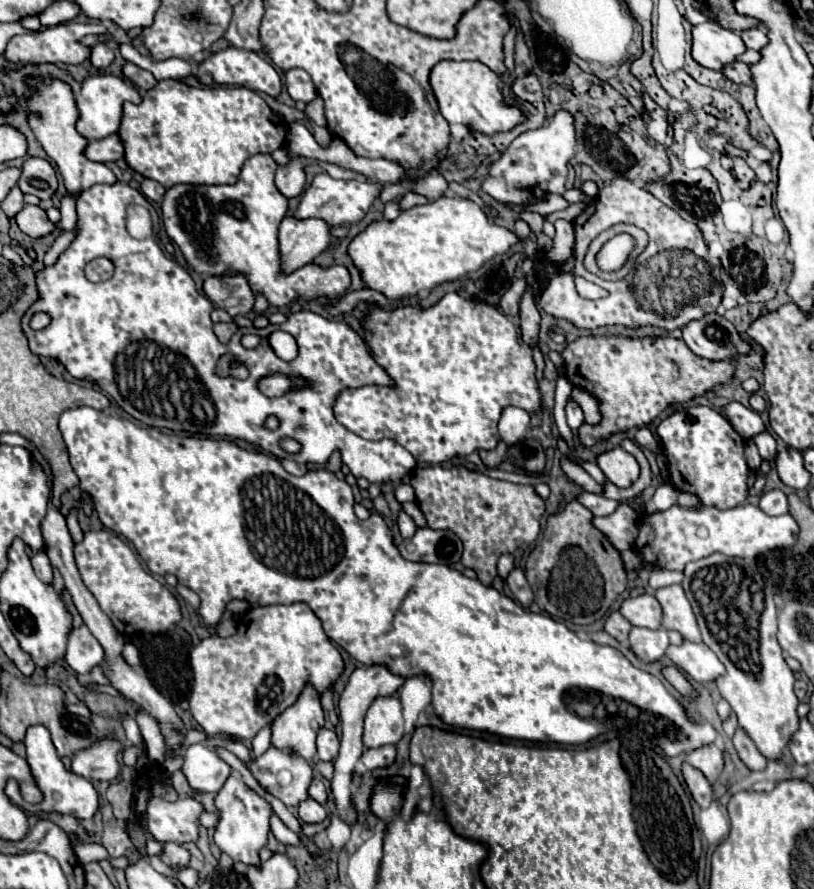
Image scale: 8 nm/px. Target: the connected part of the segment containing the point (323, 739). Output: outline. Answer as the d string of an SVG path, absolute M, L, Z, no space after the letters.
M322 728L318 732L318 740L316 740L316 746L318 746L318 758L328 762L328 760L334 760L338 756L338 746L340 746L340 740L336 736L334 730L328 730L328 728Z

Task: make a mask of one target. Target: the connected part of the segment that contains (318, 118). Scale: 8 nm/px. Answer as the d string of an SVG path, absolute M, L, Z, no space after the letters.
M320 96L314 98L314 100L306 106L304 114L306 114L314 124L318 124L318 126L326 126L326 118L324 118L324 108L322 108L322 98L320 98Z

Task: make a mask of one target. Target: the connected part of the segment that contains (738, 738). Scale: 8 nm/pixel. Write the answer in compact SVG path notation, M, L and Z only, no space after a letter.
M742 728L736 730L732 742L738 752L738 758L746 764L748 770L764 770L766 768L766 764L768 764L766 758L754 748L754 742L746 736L746 732L742 732Z

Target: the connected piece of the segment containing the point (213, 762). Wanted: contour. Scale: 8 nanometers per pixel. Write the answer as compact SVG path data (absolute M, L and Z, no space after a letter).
M192 744L186 748L182 772L192 788L200 792L218 792L232 768L218 758L214 750L202 750L202 744Z

